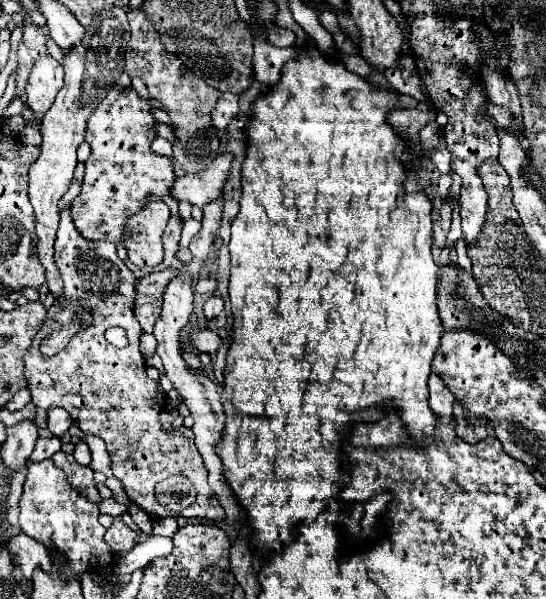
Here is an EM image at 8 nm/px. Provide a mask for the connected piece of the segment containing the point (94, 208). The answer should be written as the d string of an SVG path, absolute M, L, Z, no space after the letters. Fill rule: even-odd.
M124 73L110 93L96 105L94 113L88 119L86 141L92 147L92 153L86 161L86 173L82 181L80 195L72 201L72 217L76 229L82 237L92 241L112 241L118 249L122 261L128 261L128 249L124 243L126 221L136 215L150 201L164 201L170 207L170 221L162 235L164 243L164 261L162 267L180 269L182 263L176 259L182 221L178 215L178 201L168 195L168 187L174 181L172 161L152 153L150 141L154 139L152 131L152 105L138 97L130 85L130 77Z

